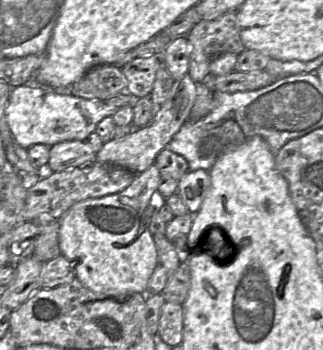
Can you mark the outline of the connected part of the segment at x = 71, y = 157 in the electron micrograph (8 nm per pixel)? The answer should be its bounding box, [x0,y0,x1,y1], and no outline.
[48,140,97,172]

